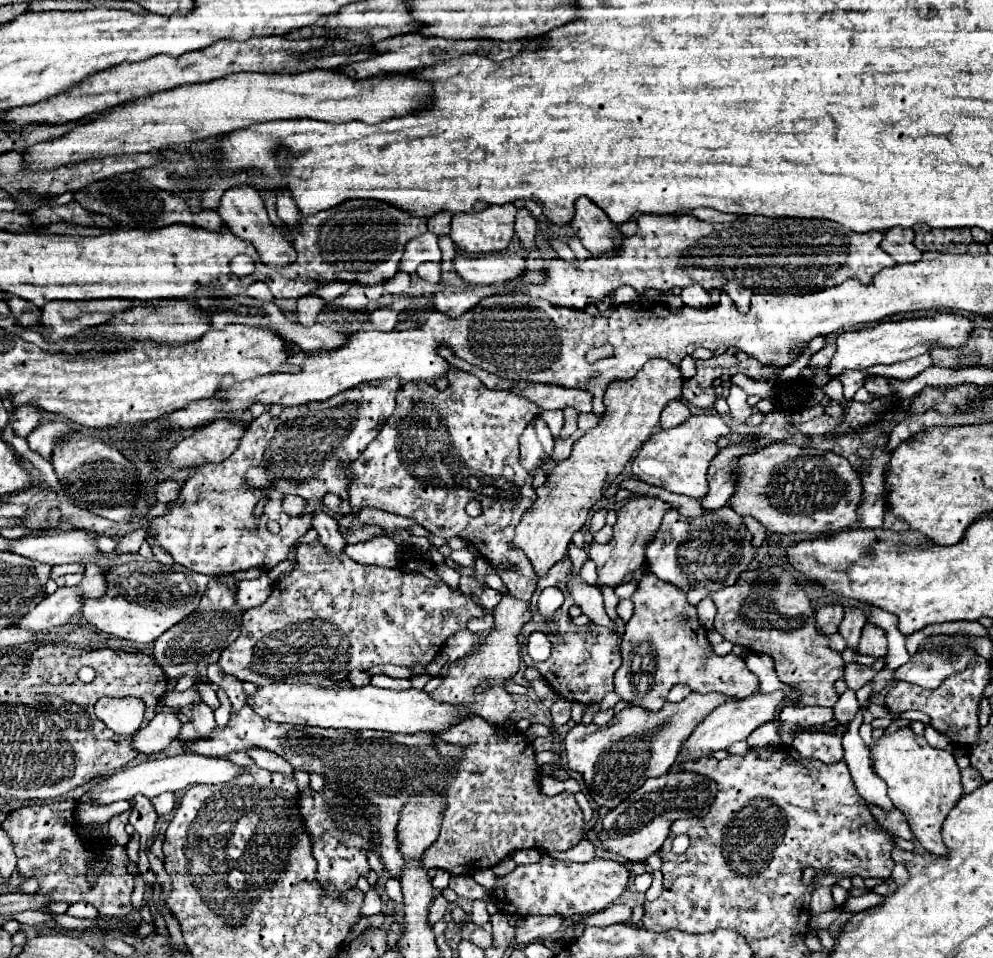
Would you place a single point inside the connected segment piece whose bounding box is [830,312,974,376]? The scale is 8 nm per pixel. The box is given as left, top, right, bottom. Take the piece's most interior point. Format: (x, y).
(896, 340)

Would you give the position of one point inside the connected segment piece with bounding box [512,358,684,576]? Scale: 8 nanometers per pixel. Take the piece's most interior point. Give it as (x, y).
(633, 407)

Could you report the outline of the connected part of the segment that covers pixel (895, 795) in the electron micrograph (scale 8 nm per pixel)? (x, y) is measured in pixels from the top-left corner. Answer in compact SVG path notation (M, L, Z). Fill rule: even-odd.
M900 728L892 736L882 736L872 742L874 772L888 784L888 796L892 804L906 816L916 840L932 854L944 856L948 848L942 840L942 824L948 812L956 806L964 794L960 782L960 768L954 756L946 750L932 748L924 736L918 736L912 728Z

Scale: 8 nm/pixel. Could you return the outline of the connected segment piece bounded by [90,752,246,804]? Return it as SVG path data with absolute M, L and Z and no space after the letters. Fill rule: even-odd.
M186 752L182 756L172 758L152 758L138 766L120 770L112 774L108 780L96 784L92 792L94 804L110 804L116 800L130 800L134 794L144 794L146 798L154 798L162 792L182 792L186 786L194 784L224 784L240 774L244 774L246 768L240 768L238 764L232 764L228 758L210 758L210 756L196 756L194 752Z

